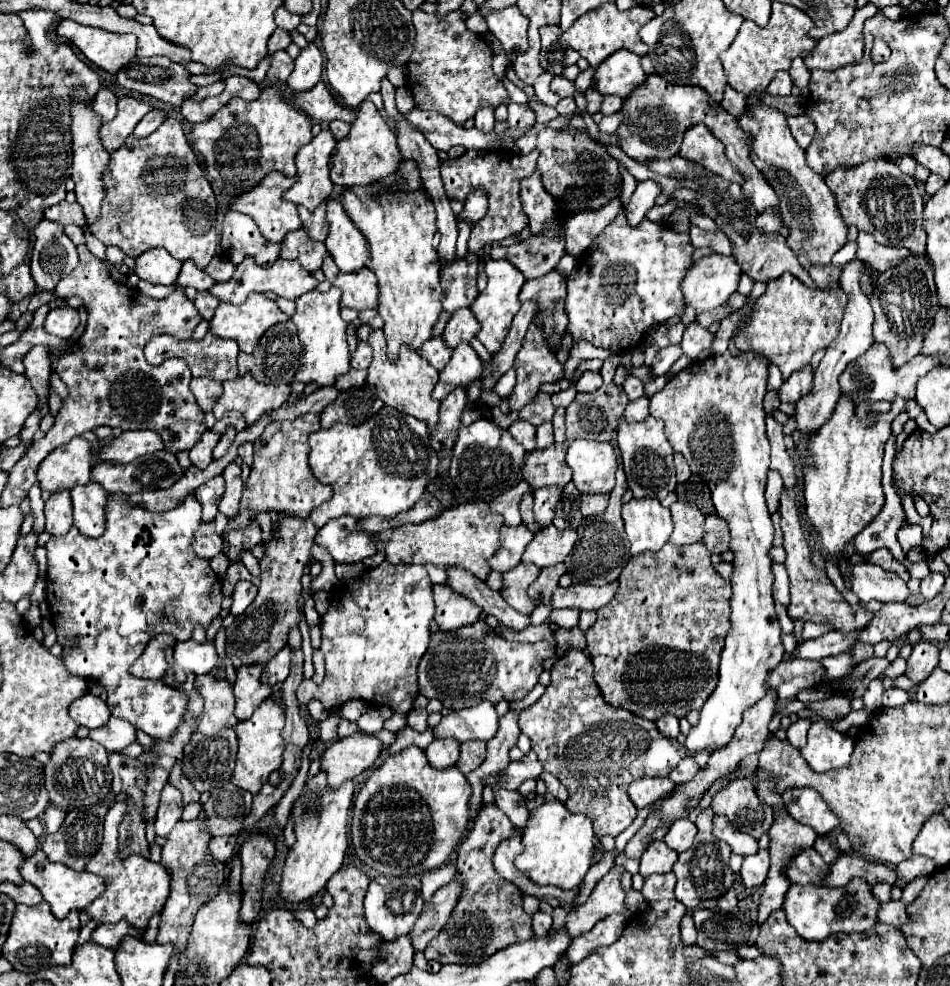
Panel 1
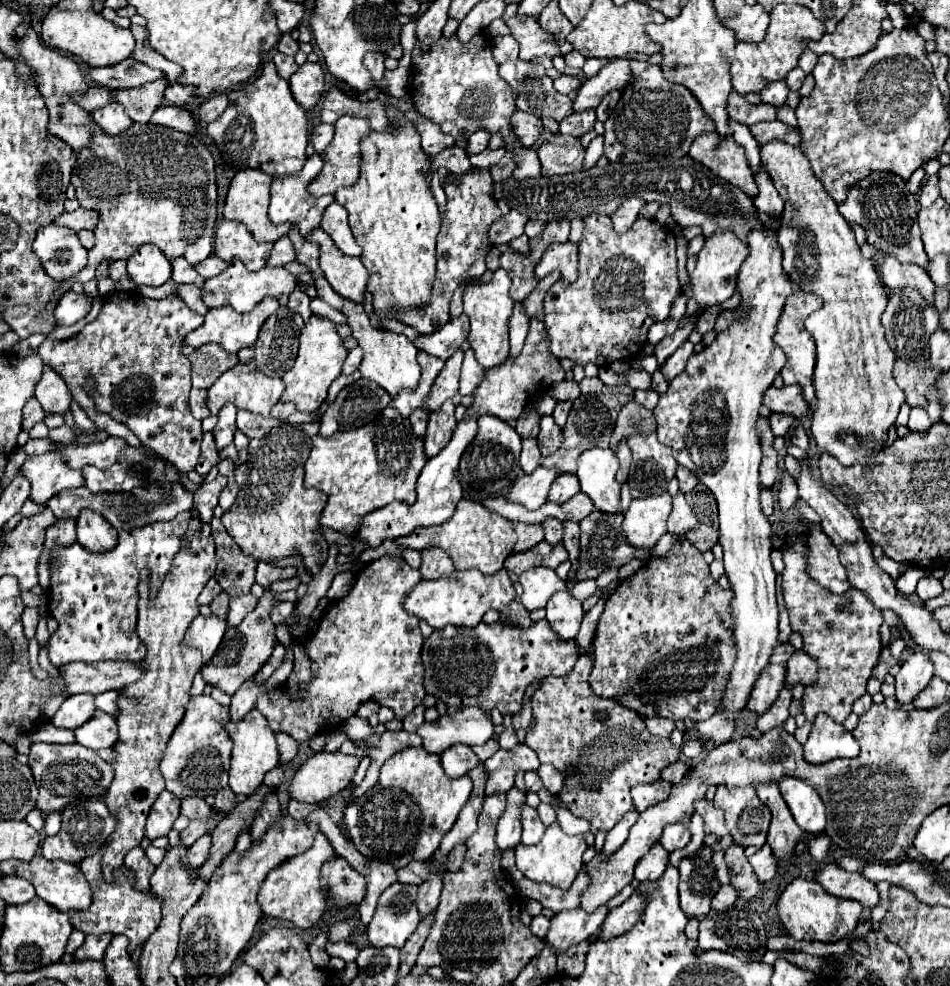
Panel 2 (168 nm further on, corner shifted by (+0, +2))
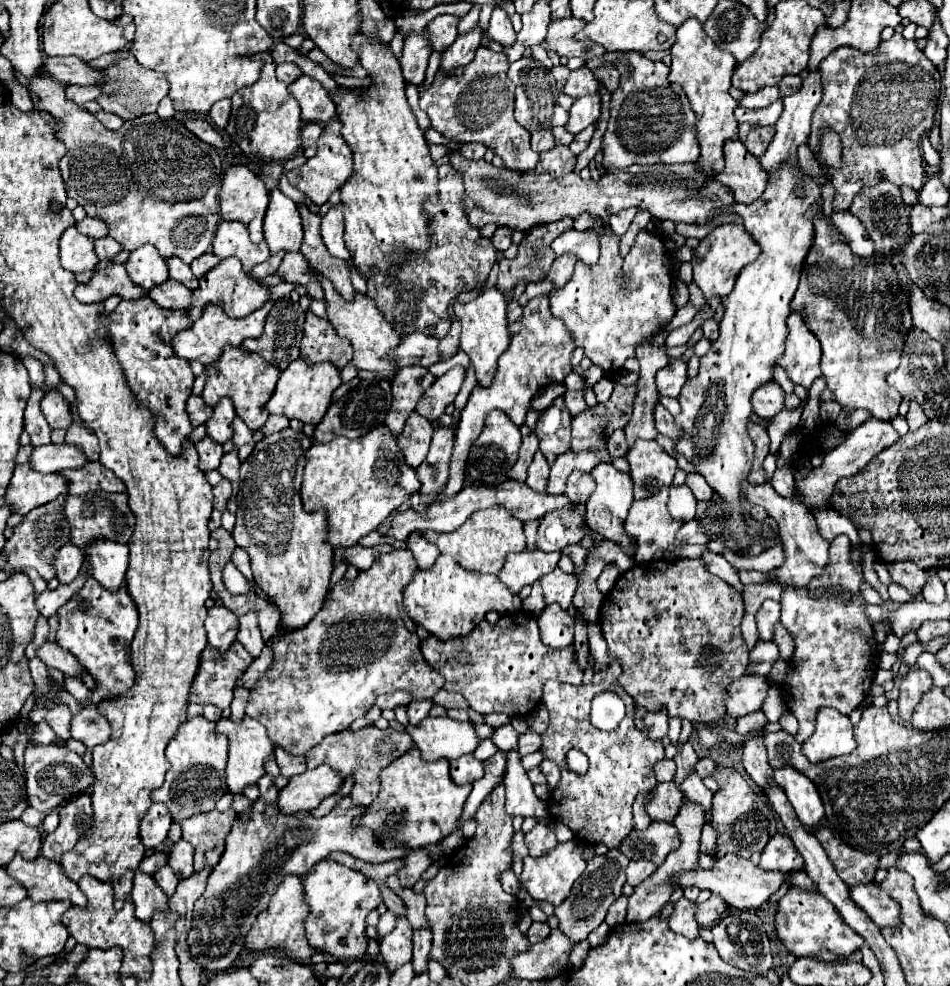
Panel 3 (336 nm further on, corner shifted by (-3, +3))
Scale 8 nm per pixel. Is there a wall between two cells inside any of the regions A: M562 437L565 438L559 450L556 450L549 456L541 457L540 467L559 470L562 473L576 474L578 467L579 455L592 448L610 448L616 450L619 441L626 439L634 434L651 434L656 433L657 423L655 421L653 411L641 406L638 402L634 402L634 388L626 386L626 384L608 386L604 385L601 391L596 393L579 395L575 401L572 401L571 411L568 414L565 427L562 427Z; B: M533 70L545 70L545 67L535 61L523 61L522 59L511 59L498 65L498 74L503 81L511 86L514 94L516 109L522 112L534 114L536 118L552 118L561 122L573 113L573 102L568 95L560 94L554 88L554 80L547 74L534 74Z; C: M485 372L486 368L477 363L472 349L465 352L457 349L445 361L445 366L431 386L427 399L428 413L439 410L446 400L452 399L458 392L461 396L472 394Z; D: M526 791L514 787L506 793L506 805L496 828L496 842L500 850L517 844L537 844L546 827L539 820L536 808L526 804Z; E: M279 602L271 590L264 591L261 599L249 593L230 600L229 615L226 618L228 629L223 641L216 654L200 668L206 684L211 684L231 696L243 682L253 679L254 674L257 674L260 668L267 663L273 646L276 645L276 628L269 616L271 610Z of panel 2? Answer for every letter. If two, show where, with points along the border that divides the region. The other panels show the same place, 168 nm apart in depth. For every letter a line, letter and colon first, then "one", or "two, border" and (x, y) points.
A: two, border (633, 401), (629, 401), (618, 412), (614, 427), (610, 433), (610, 447)
B: one
C: two, border (464, 352), (459, 371), (458, 391)
D: two, border (525, 803), (521, 807), (520, 814), (520, 842)
E: two, border (258, 599), (255, 607), (237, 625), (228, 627)

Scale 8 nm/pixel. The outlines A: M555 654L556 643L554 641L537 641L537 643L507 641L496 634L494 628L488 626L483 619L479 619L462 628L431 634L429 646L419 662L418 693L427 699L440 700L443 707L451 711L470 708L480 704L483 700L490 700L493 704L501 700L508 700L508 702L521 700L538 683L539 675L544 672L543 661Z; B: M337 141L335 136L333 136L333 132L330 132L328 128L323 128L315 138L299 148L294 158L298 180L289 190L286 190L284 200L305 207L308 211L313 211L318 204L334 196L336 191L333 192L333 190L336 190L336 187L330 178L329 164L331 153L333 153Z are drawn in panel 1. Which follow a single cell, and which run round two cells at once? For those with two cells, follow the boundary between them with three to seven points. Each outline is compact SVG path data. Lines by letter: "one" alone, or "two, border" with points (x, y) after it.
A: one
B: one

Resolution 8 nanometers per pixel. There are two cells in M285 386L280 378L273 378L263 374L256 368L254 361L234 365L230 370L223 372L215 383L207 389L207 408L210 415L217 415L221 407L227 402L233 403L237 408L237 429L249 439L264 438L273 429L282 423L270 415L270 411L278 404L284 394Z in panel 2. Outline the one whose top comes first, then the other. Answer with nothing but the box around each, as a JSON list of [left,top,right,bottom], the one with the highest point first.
[[207,361,285,417],[237,410,282,439]]

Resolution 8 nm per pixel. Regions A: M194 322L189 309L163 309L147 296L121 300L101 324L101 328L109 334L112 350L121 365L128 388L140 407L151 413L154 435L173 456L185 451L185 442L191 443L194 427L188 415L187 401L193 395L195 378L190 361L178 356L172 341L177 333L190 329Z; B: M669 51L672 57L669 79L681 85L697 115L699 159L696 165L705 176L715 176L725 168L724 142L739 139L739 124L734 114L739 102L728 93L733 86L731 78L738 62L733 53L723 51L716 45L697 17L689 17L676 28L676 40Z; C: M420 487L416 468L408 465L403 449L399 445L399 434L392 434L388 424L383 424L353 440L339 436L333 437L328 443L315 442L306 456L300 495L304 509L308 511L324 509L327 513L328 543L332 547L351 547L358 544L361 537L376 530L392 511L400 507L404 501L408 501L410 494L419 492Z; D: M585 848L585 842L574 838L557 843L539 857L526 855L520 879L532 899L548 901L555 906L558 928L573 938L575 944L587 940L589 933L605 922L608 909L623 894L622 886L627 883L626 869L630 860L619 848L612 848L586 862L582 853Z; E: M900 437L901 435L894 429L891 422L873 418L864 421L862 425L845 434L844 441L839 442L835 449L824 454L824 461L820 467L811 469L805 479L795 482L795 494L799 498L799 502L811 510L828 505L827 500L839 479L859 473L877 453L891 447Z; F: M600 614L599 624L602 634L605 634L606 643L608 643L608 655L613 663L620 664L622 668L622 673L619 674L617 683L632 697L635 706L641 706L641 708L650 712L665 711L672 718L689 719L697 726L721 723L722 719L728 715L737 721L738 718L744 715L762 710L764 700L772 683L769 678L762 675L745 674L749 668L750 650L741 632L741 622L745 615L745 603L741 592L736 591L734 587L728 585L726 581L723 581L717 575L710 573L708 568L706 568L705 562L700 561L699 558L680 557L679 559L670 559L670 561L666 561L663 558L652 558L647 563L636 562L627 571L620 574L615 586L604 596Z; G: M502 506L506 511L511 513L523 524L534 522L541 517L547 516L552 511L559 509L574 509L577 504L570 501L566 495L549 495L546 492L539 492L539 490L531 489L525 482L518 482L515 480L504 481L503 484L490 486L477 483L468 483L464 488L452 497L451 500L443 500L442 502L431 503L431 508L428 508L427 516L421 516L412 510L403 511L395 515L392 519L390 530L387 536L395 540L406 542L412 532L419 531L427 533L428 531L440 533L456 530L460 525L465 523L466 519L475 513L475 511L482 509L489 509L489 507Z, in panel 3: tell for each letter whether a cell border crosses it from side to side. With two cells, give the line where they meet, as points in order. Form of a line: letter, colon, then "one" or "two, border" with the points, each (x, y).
A: one
B: one
C: one
D: two, border (587, 862), (583, 871), (571, 885), (568, 895), (555, 906)
E: one
F: two, border (745, 674), (737, 678), (727, 688), (724, 704), (728, 714)
G: one

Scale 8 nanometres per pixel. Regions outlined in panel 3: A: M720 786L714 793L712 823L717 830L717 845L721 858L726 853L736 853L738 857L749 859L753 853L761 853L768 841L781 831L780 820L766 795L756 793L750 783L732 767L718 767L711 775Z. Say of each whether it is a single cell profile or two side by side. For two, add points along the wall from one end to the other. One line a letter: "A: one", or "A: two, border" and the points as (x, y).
A: one

